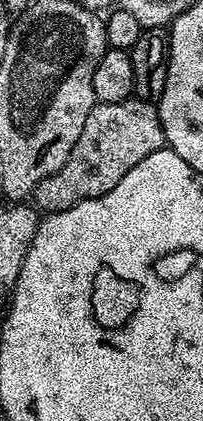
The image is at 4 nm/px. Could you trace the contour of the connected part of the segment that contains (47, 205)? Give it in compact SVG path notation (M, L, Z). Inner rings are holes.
M138 98L112 104L96 103L89 118L85 118L85 126L81 126L81 138L77 138L65 166L61 166L61 170L49 174L49 178L45 178L36 186L33 193L34 207L50 214L69 210L86 200L101 198L101 194L109 194L109 190L113 190L113 186L117 186L117 182L121 182L121 178L125 178L125 174L129 174L129 170L133 170L133 166L137 166L137 162L141 162L141 158L149 158L149 154L161 150L164 146L159 109L154 103Z

